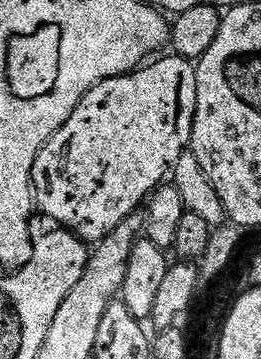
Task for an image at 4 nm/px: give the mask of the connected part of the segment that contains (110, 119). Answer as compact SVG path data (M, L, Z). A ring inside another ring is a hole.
M177 54L169 55L150 62L155 64L139 66L124 76L101 80L96 87L90 88L76 110L72 110L68 122L52 134L36 158L30 182L37 211L39 208L48 219L55 220L55 225L74 233L83 242L104 239L120 226L120 222L135 215L165 181L162 179L173 173L174 164L190 147L196 118L198 69L195 61L185 60Z

